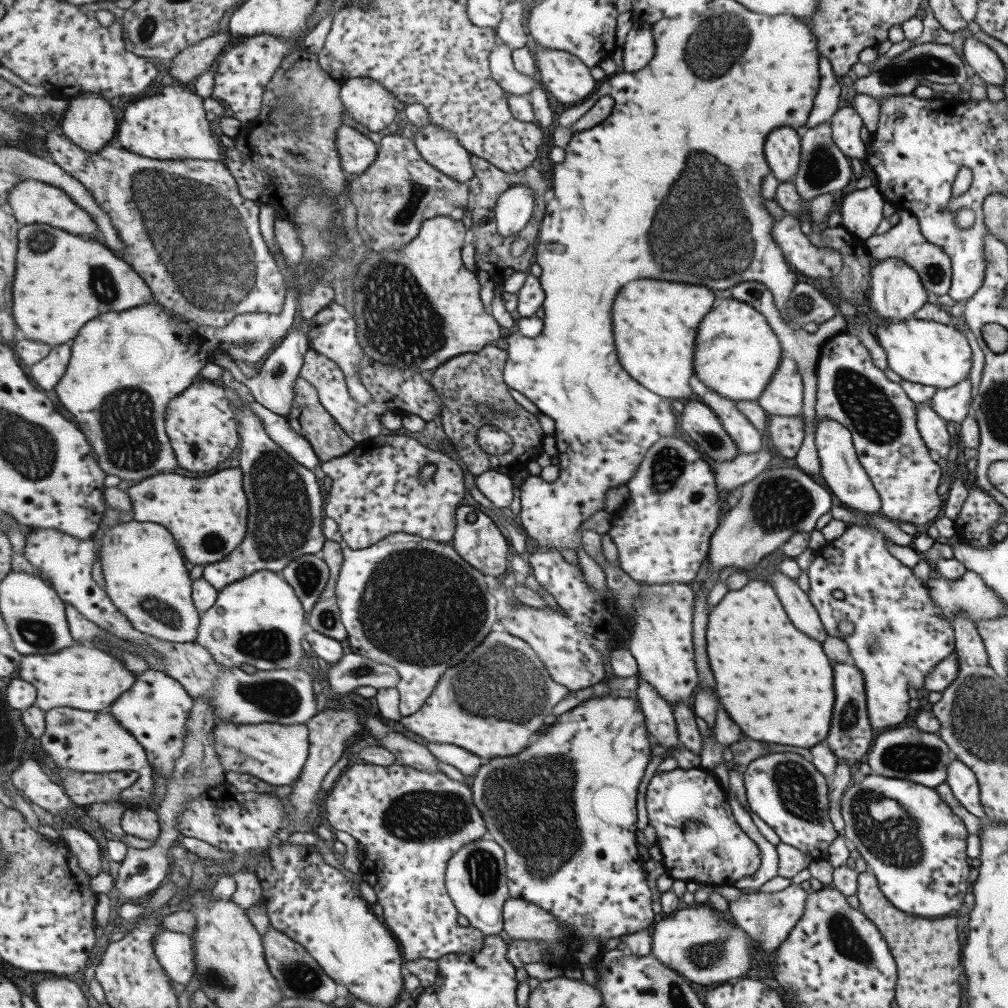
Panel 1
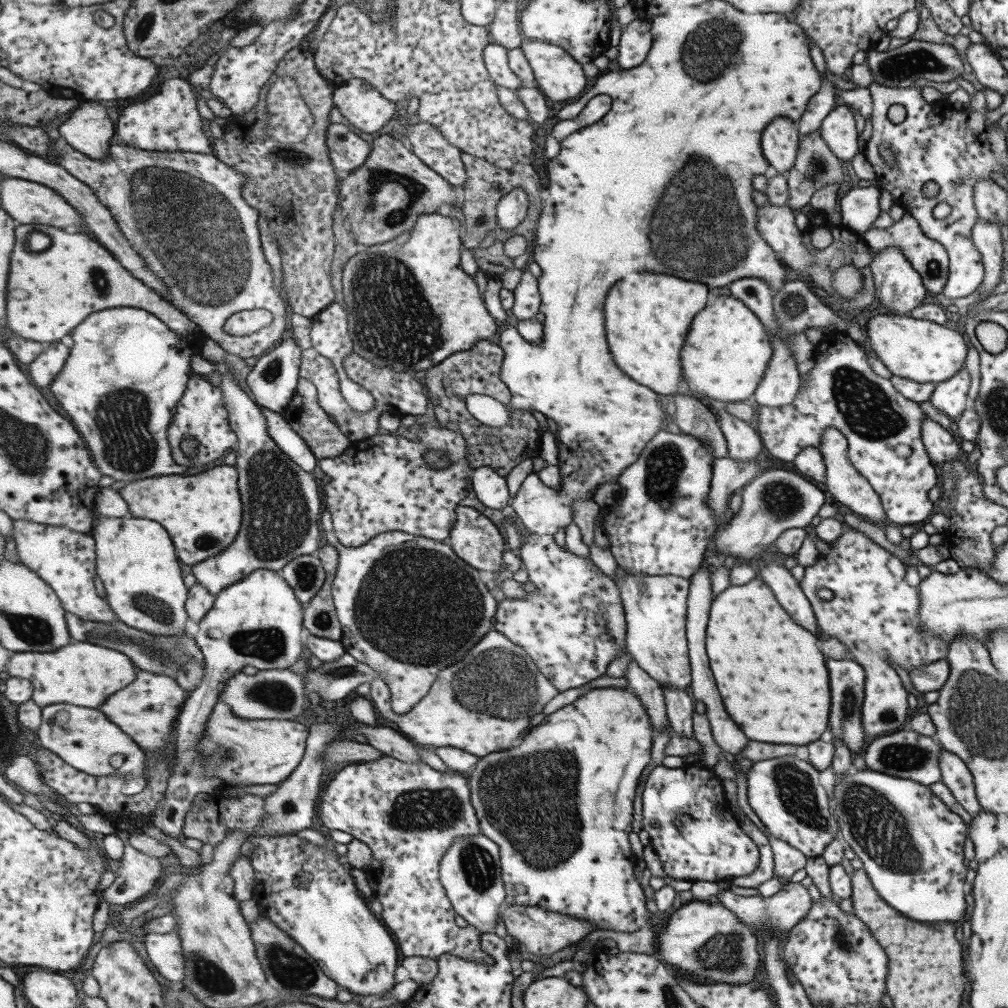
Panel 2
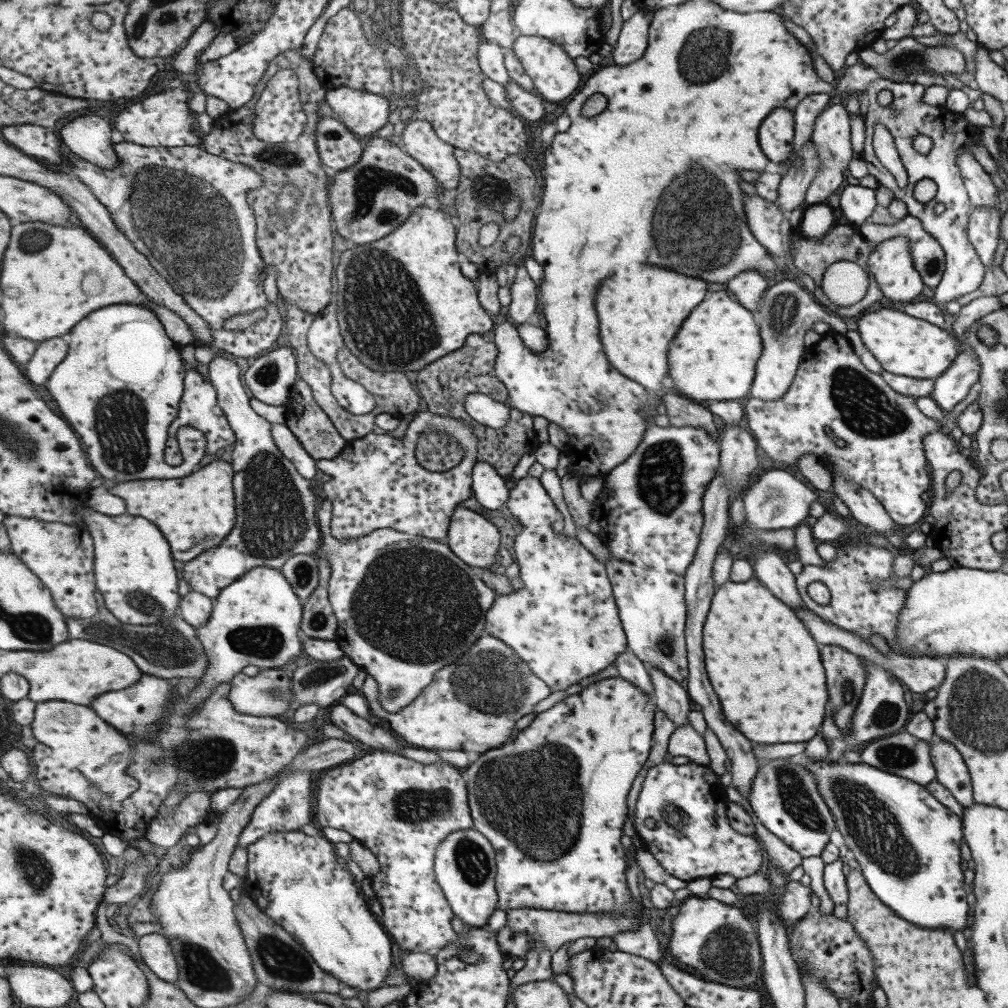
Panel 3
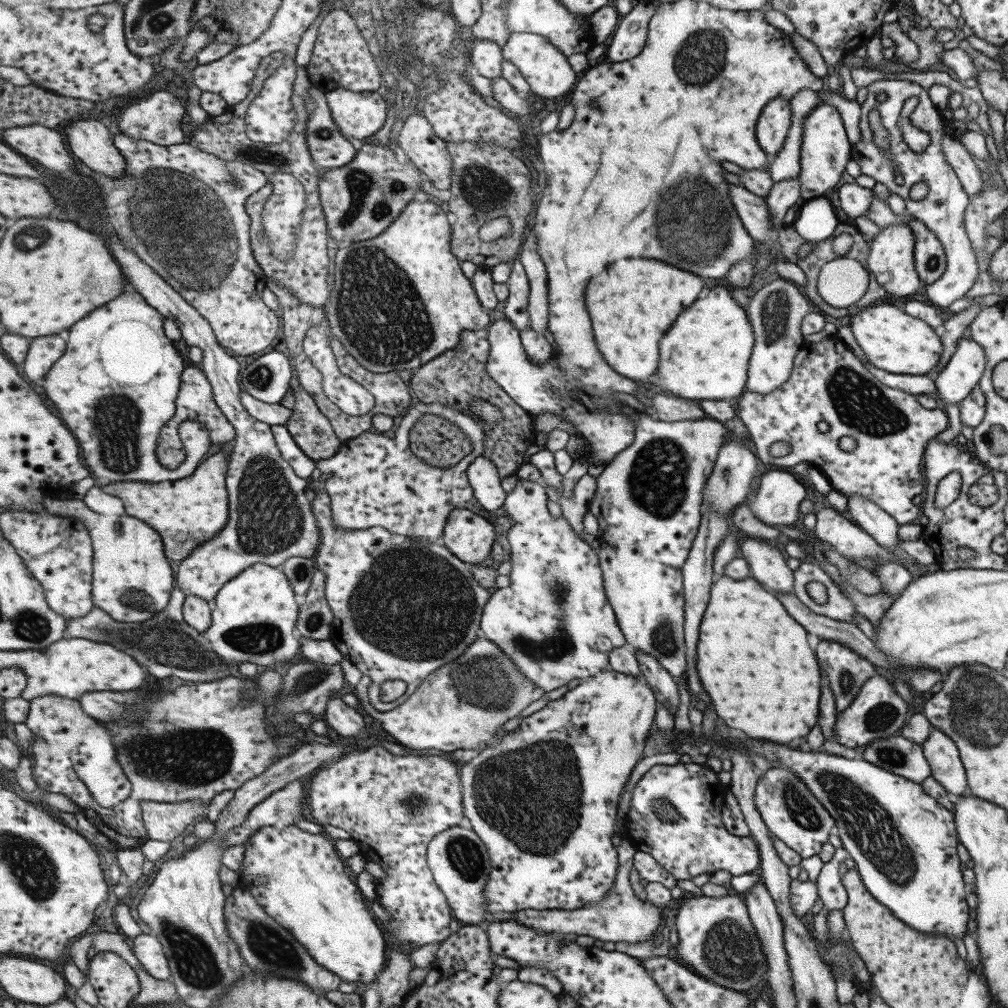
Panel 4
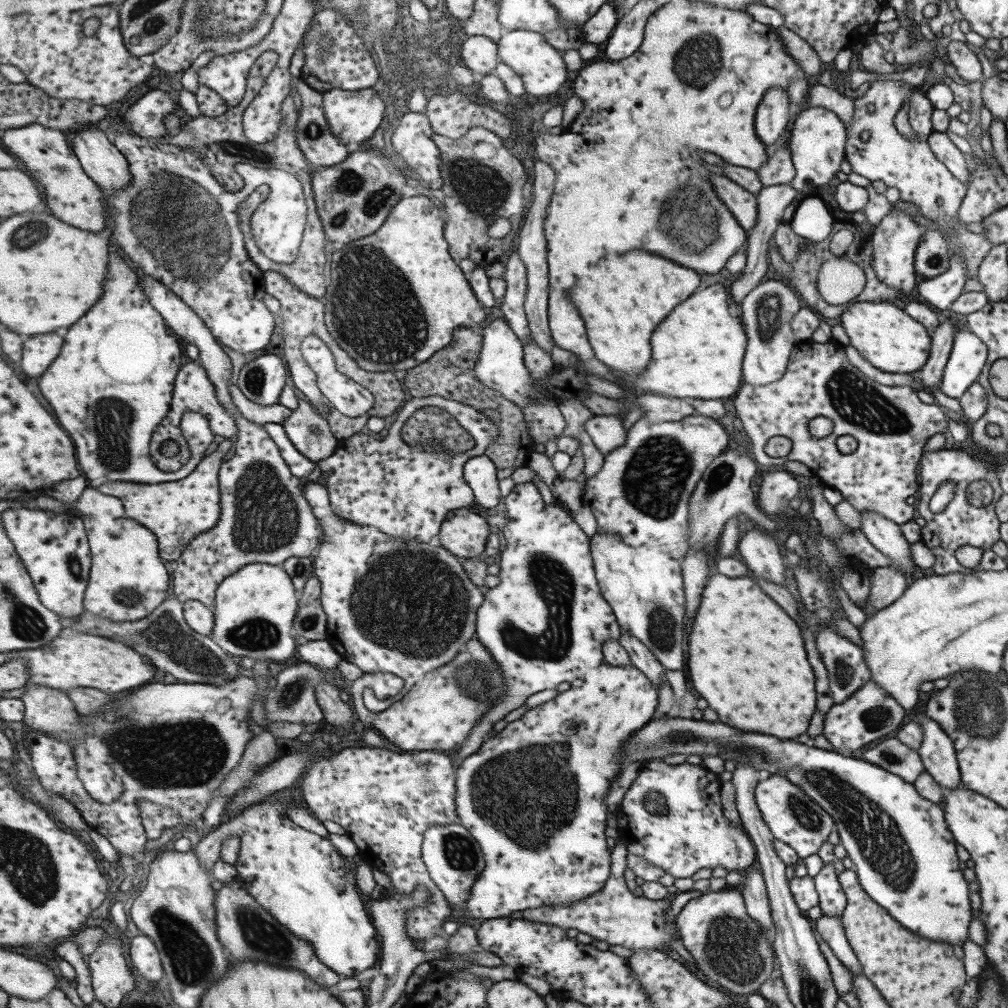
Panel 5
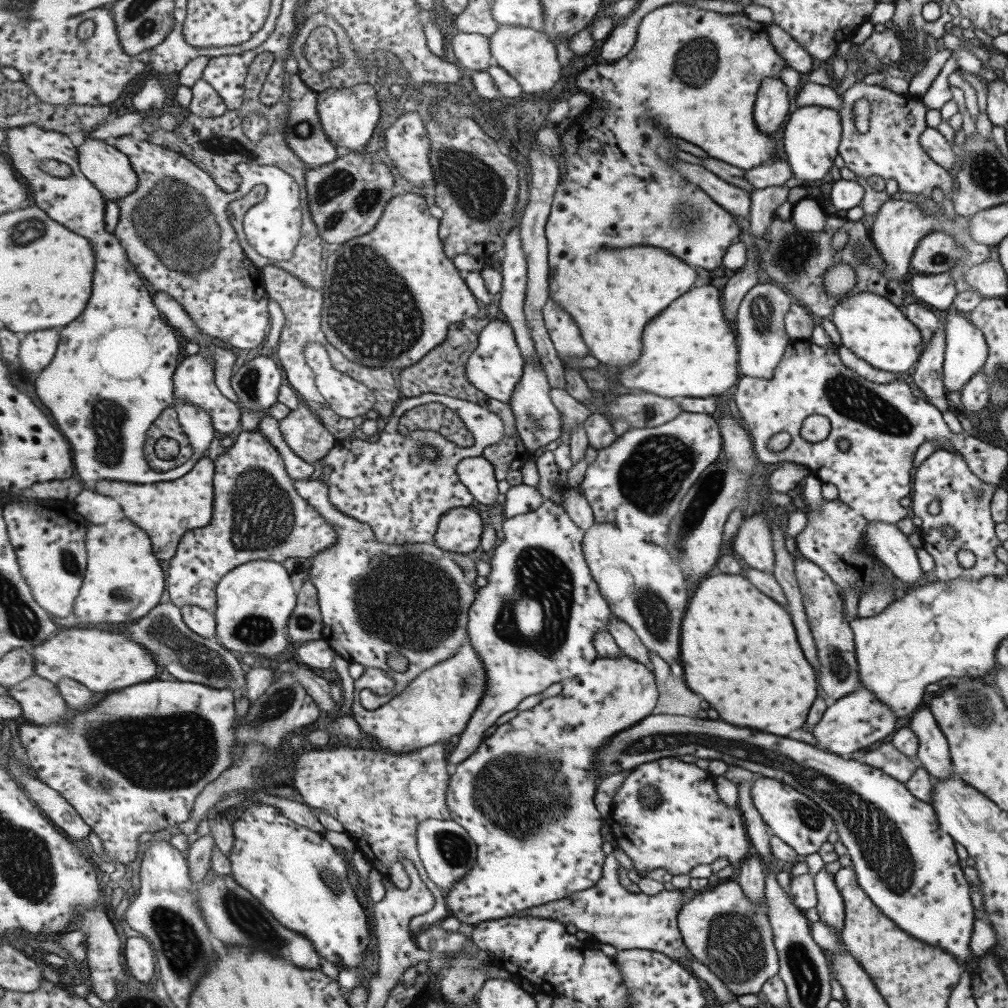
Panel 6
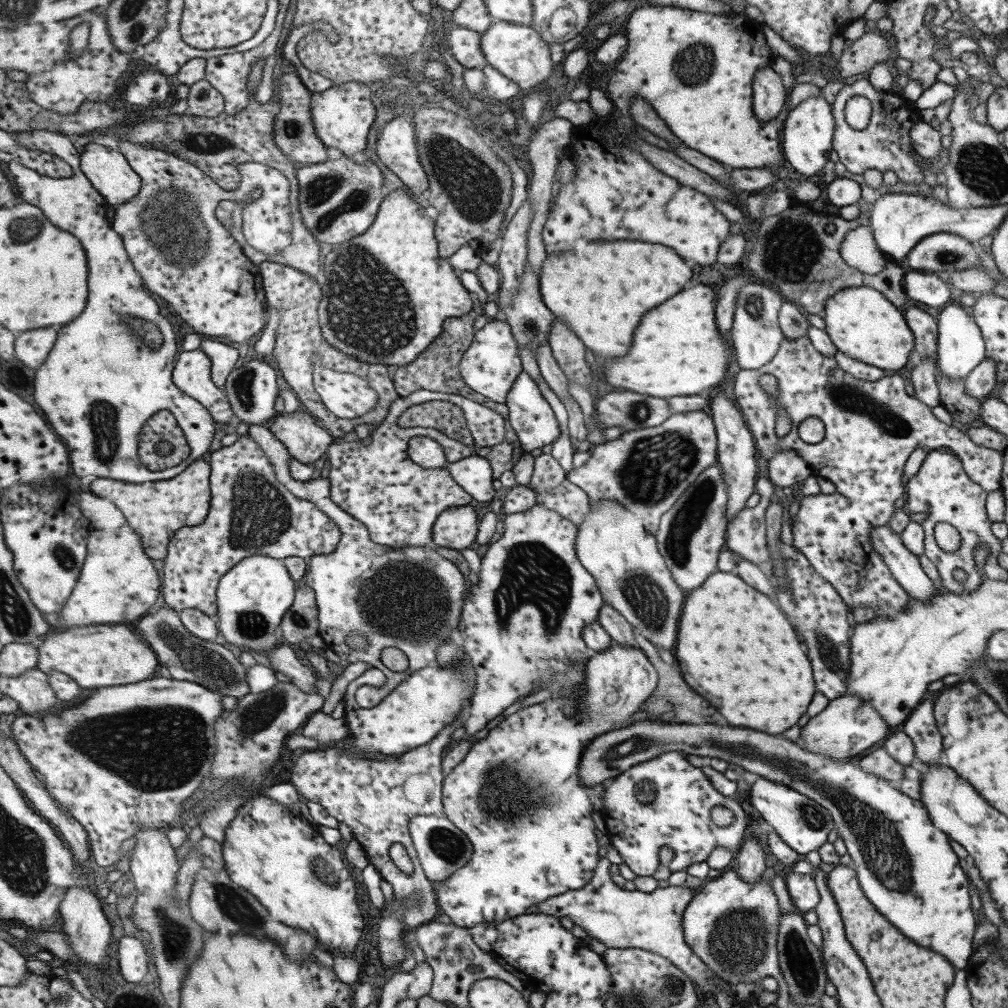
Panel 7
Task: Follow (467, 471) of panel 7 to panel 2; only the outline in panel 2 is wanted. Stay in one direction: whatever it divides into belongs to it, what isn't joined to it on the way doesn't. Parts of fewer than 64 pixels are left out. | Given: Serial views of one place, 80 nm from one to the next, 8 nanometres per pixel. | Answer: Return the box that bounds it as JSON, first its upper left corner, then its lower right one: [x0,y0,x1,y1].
[472,466,511,511]

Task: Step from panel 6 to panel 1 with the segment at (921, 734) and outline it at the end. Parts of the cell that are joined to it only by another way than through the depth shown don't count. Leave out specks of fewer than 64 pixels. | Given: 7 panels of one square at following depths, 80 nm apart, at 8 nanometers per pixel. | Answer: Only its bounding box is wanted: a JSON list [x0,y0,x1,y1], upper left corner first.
[945,759,984,818]

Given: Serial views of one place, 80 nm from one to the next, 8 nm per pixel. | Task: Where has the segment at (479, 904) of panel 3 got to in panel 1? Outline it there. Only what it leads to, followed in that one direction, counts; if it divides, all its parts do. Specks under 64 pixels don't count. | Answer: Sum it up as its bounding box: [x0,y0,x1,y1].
[446,837,510,936]

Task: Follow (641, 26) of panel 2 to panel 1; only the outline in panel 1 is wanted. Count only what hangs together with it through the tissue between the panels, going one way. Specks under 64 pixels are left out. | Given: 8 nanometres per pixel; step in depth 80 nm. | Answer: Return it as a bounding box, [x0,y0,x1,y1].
[622,24,654,72]

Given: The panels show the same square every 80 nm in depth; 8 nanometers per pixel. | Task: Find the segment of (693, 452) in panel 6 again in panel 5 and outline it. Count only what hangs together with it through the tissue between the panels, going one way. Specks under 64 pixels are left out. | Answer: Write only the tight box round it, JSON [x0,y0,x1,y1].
[586,412,731,562]

